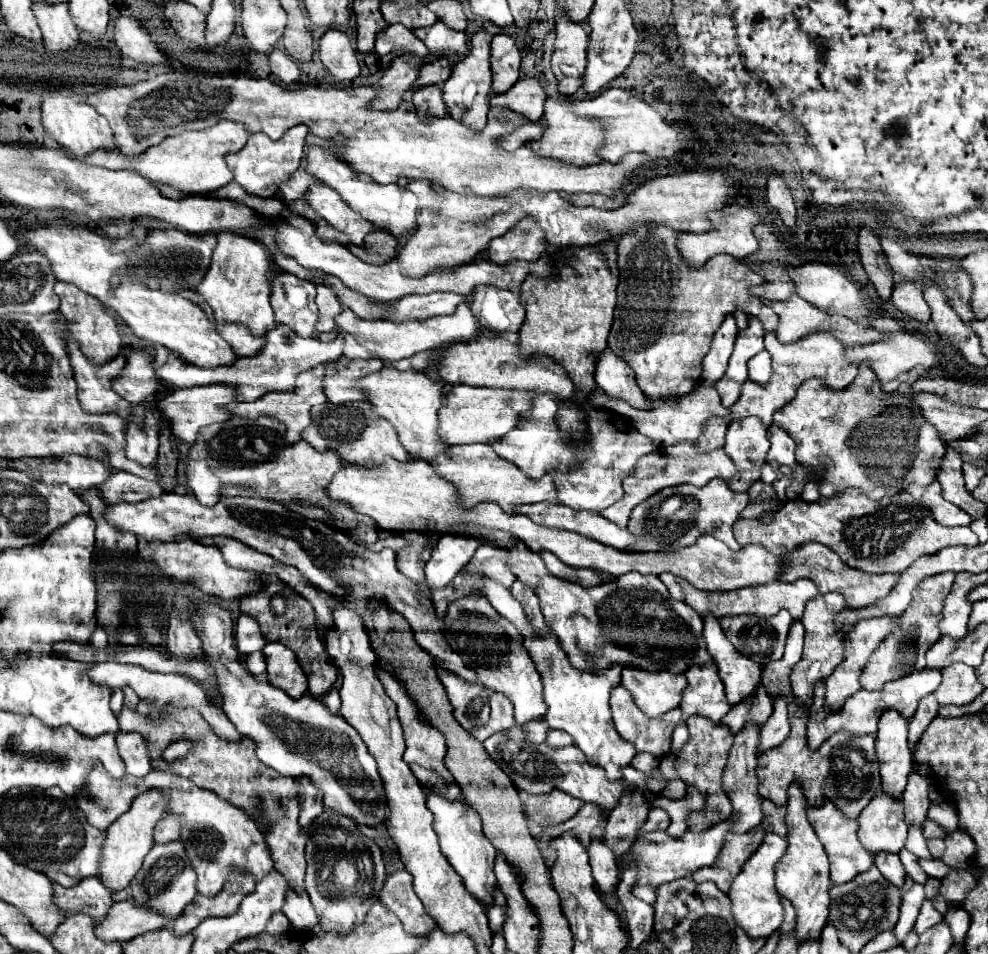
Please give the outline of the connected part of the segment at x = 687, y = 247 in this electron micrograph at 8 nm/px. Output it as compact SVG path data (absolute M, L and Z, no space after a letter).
M732 204L732 206L726 206L724 210L710 212L708 220L712 222L712 230L702 232L702 234L680 234L680 238L678 238L680 256L692 268L702 266L706 260L710 260L716 254L730 254L734 258L744 258L744 256L758 250L758 242L752 234L752 228L760 222L760 216L756 212L752 212L750 208L742 208L742 206Z

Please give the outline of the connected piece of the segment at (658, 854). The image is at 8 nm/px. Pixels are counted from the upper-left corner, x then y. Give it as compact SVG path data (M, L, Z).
M726 820L700 834L688 830L678 840L670 838L666 832L642 832L638 836L638 840L632 844L630 852L626 852L626 856L620 858L620 860L638 860L638 884L634 884L634 896L638 896L640 900L644 900L648 904L654 904L656 888L662 882L692 876L696 870L700 870L704 866L712 866L722 850L724 836L730 832L730 826L732 826L732 822Z

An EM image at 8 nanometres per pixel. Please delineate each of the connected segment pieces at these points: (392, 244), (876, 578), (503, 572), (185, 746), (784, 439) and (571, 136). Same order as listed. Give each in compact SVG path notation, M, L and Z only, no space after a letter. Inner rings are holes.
M375 229L364 240L364 246L348 246L360 260L370 264L384 264L396 256L396 246L400 240L394 240L388 231ZM386 240L386 242L384 242Z
M804 544L798 548L800 552L794 552L794 560L790 560L790 568L786 568L786 576L782 576L782 582L794 582L798 578L810 578L820 594L828 592L840 592L846 600L846 608L864 608L868 604L874 604L890 594L894 584L898 582L898 574L868 574L862 570L848 568L834 552L822 544Z
M482 544L478 548L478 552L472 556L472 560L464 566L466 572L470 572L470 576L478 576L478 572L482 572L482 576L490 576L496 582L502 582L502 586L510 588L510 584L514 582L514 574L504 566L504 560L500 556L500 550Z
M180 740L180 742L174 742L174 744L170 744L168 748L166 748L166 752L164 752L164 758L166 760L174 760L174 758L180 758L180 756L184 756L188 750L192 748L192 744L188 742L188 740Z
M772 424L768 428L768 440L770 440L770 450L768 450L768 456L766 456L766 462L778 472L780 466L788 466L788 468L796 468L798 462L794 458L794 450L796 450L796 444L794 440L782 430L778 428L776 424Z
M546 98L544 118L548 122L548 128L540 140L530 142L530 148L534 152L538 152L540 156L552 156L554 160L562 160L562 162L576 164L576 166L598 164L600 160L596 156L596 144L602 144L602 124L598 124L598 120L594 120L594 118L576 116L574 112L570 112L568 104L572 104L572 102L574 100Z

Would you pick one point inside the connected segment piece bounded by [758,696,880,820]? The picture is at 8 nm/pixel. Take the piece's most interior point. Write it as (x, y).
(832, 772)

